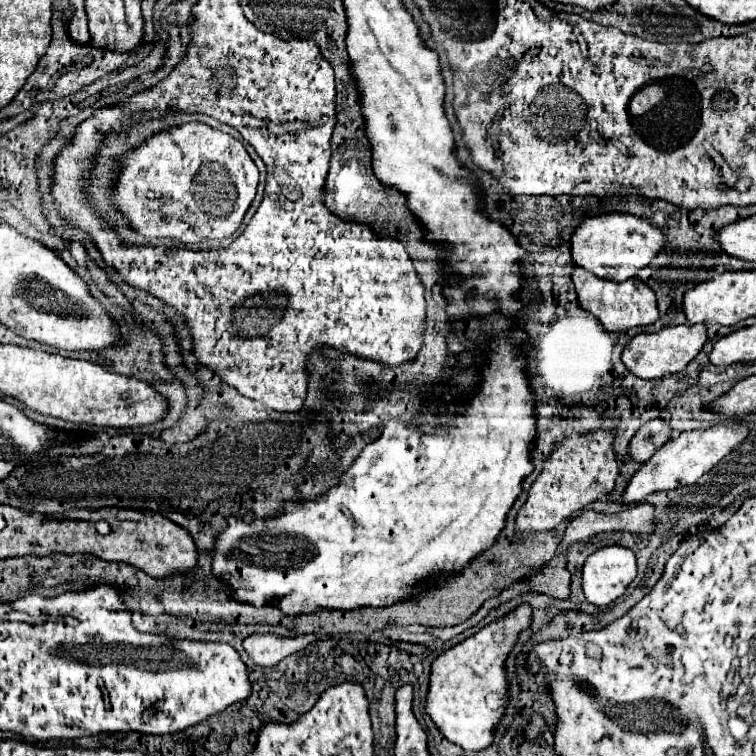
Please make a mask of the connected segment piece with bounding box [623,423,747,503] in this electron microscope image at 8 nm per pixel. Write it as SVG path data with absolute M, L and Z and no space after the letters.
M717 423L709 429L693 429L675 435L633 475L623 495L623 501L637 503L655 491L669 491L669 489L693 485L697 479L709 473L719 463L719 459L731 453L731 449L735 449L735 445L743 441L743 437L747 437L747 429L743 429L743 425L739 423Z

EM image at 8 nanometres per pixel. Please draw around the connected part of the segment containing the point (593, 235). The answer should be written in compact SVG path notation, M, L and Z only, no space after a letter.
M607 213L597 217L587 217L575 229L571 237L573 263L591 271L597 277L611 281L627 281L637 275L639 269L647 267L667 245L667 235L653 227L647 219L631 213Z

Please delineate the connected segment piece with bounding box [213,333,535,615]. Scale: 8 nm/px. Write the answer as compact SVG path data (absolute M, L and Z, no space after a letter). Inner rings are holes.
M507 333L499 341L491 343L491 355L489 363L483 367L483 381L481 389L473 397L471 403L453 407L453 391L445 389L443 399L449 403L449 409L445 411L445 417L435 417L437 411L423 409L425 417L403 423L403 421L385 421L383 435L369 443L361 455L355 459L355 463L349 467L347 473L343 473L341 483L327 491L319 501L299 501L299 503L285 503L285 513L275 519L257 519L253 523L245 523L239 519L229 519L229 527L219 533L219 539L215 543L215 557L213 557L213 573L221 577L227 587L231 589L233 597L239 601L253 603L255 607L261 607L265 603L275 603L281 607L285 615L299 615L299 613L313 613L319 607L325 609L359 609L359 607L385 607L393 605L397 601L403 601L413 595L415 587L421 581L427 581L435 573L455 573L461 571L463 565L467 565L475 555L479 555L483 549L487 549L499 535L499 531L505 525L505 515L511 509L513 501L521 493L521 481L525 475L533 471L533 465L529 463L529 449L535 439L535 411L533 411L533 395L529 391L527 375L525 375L525 361L519 355L515 333Z

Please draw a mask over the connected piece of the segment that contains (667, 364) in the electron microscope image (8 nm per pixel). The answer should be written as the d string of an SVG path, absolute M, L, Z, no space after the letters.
M689 323L665 327L657 333L639 333L627 343L627 347L621 355L621 361L633 375L637 375L641 379L659 379L659 377L683 371L689 365L689 361L693 361L699 355L705 341L707 341L707 327L689 325Z

